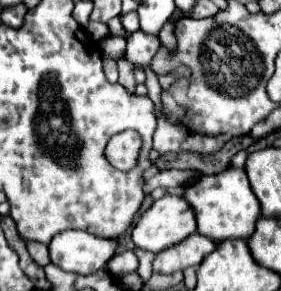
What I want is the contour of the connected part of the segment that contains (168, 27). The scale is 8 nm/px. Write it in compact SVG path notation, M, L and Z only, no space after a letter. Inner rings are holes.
M166 22L164 28L160 30L158 34L160 38L160 46L166 48L168 52L174 52L176 50L176 34L174 34L174 22Z

